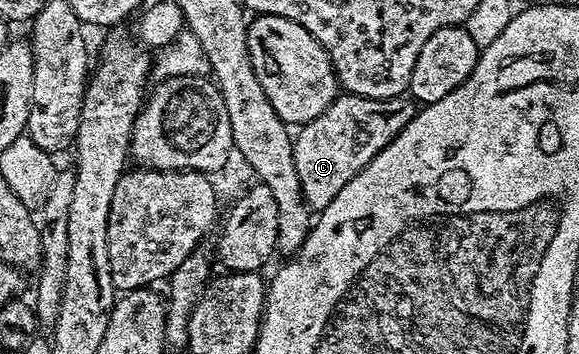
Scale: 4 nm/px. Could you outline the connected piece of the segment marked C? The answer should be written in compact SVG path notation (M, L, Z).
M341 92L322 115L301 126L293 140L292 158L305 202L313 210L325 209L346 183L409 125L417 112L417 106L407 96L370 99Z

